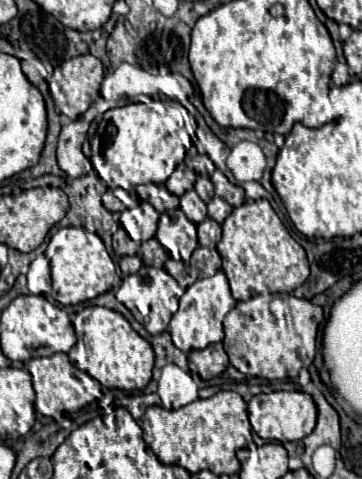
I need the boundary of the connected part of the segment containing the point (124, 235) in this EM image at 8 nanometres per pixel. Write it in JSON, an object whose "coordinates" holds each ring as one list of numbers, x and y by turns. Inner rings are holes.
{"coordinates":[[120,226,112,236,112,246,119,256,134,256,138,252,140,242,132,240,123,226]]}

